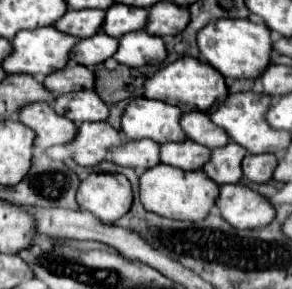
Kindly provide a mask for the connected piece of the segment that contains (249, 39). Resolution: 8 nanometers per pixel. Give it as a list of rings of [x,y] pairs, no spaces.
[[[219,19],[203,27],[197,35],[201,59],[211,63],[227,79],[259,79],[271,63],[273,39],[267,25],[257,25],[249,19]]]

